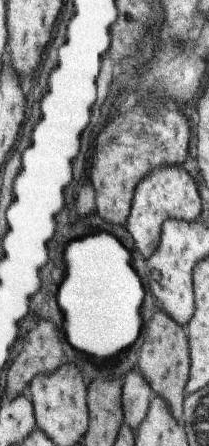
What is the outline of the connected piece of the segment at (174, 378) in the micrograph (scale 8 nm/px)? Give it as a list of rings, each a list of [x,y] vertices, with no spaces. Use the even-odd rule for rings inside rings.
[[[160,310],[150,319],[144,329],[143,344],[136,355],[136,369],[138,373],[147,381],[154,395],[164,399],[168,403],[168,409],[174,419],[182,417],[182,387],[186,385],[188,377],[188,346],[186,331],[182,331],[182,326],[172,321],[168,314]]]

